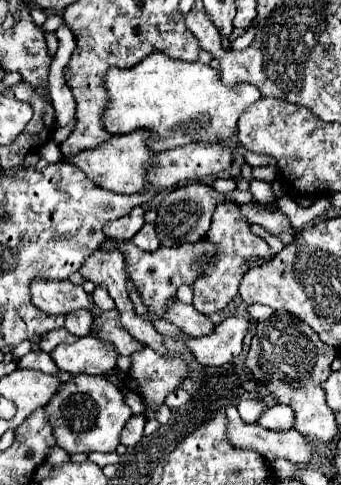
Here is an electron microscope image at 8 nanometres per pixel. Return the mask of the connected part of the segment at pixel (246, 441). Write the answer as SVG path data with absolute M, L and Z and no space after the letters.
M234 405L226 409L228 417L228 439L234 447L254 449L262 453L266 459L288 459L294 465L306 465L318 455L318 447L314 447L304 435L290 431L270 431L260 425L244 423Z

